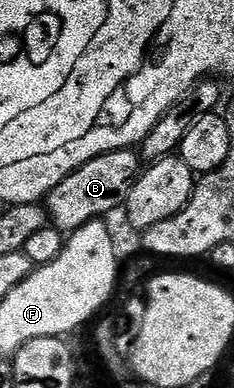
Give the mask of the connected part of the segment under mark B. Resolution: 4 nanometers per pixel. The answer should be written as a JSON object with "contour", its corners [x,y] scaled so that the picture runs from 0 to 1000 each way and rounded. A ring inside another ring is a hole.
{"contour":[[[551,381],[393,407],[372,423],[291,448],[274,469],[244,474],[197,505],[188,544],[209,575],[252,588],[269,603],[295,603],[376,572],[440,564],[470,541],[534,528],[547,500],[598,451],[590,423],[598,425],[594,394]]]}

